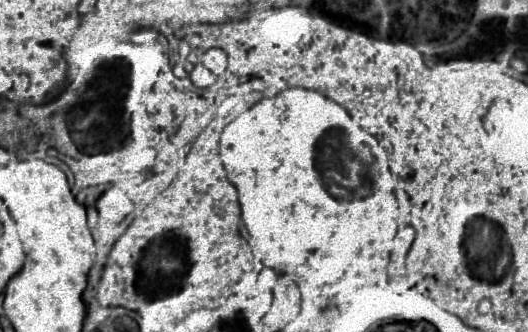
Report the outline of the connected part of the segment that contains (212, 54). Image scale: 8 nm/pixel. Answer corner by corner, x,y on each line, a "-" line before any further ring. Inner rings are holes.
209,49
201,55
201,63
215,75
221,75
225,71
225,53
221,49

